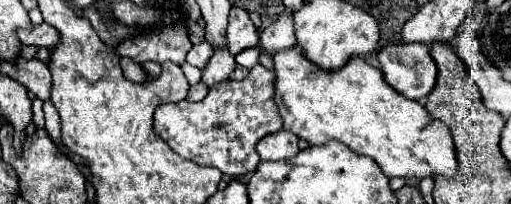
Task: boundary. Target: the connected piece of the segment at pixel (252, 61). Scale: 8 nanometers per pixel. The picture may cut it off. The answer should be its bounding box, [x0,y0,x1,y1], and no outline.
[236,49,258,69]

